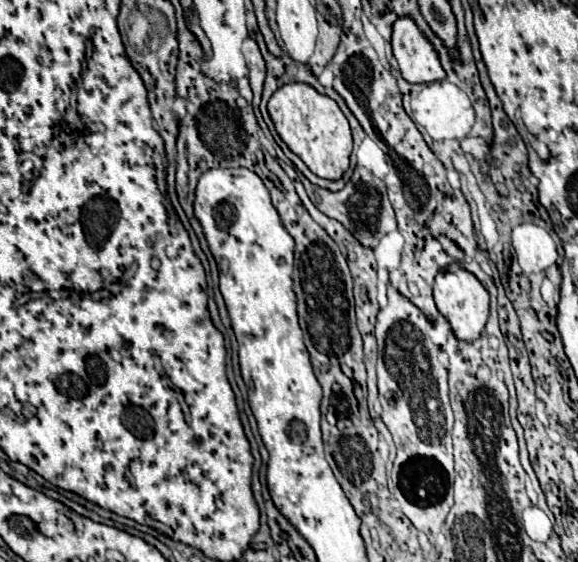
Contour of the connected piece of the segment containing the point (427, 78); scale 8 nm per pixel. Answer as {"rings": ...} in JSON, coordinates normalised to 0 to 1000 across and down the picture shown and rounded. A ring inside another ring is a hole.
{"rings":[[[694,30],[680,44],[680,94],[694,133],[708,148],[746,148],[770,141],[756,94],[746,77],[728,66],[728,55],[708,30]]]}

